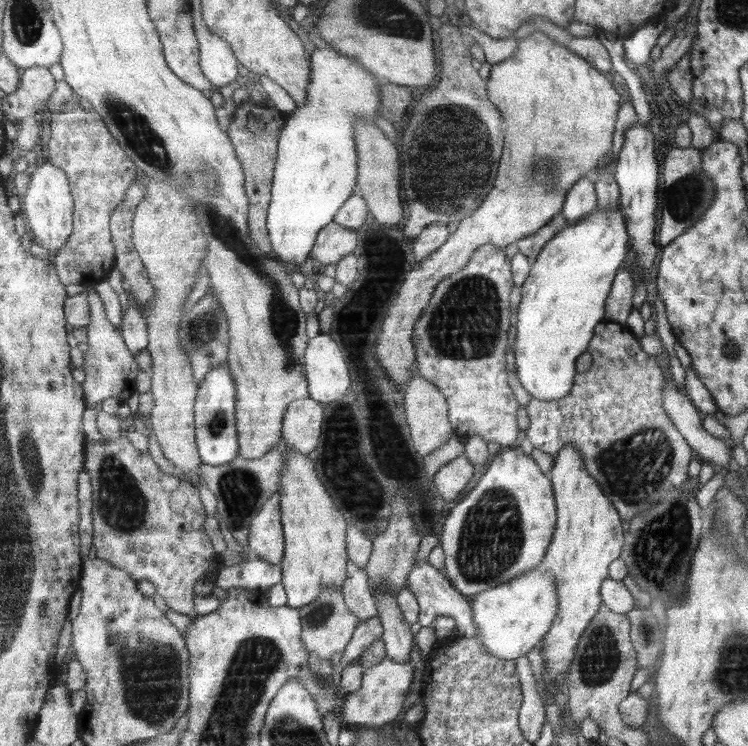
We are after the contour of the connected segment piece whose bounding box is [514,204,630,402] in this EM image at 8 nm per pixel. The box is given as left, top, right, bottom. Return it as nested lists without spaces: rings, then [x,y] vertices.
[[[617,204],[617,207],[606,211],[596,208],[576,223],[568,224],[539,254],[537,262],[532,265],[529,278],[521,287],[514,345],[517,376],[532,398],[553,402],[570,393],[576,375],[573,362],[590,345],[594,328],[603,318],[603,302],[606,302],[610,287],[613,286],[615,270],[629,250],[626,221]]]

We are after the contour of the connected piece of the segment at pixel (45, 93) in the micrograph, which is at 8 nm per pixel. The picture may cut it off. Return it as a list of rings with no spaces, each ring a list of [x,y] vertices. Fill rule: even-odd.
[[[35,66],[24,69],[18,91],[3,97],[4,115],[20,121],[27,117],[38,117],[53,92],[55,78],[49,68]]]

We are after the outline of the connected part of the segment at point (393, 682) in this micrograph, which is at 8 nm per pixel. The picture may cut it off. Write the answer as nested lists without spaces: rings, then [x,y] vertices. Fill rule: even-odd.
[[[387,656],[376,667],[366,668],[362,687],[357,692],[349,694],[346,698],[346,706],[342,708],[342,712],[345,712],[346,724],[382,728],[401,714],[411,684],[413,684],[413,666],[409,660],[405,664],[399,664],[398,661]]]

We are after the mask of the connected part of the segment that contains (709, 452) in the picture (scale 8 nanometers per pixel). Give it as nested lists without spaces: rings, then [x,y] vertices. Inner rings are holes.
[[[664,381],[661,387],[661,404],[679,434],[687,441],[694,457],[700,461],[705,460],[713,467],[727,468],[732,448],[701,427],[701,414],[674,382]]]

